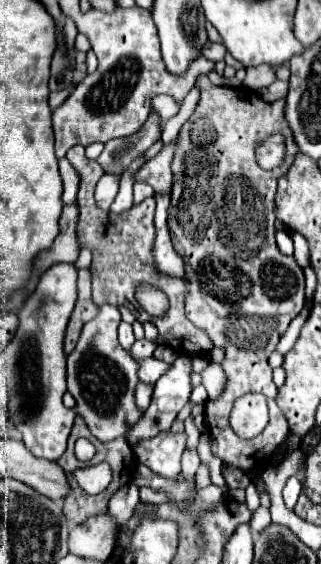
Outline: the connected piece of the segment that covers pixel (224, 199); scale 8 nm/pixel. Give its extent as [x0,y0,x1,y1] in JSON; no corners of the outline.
[168,75,304,471]

